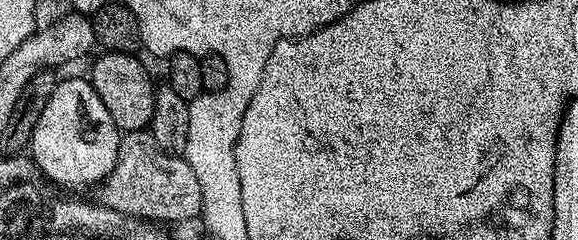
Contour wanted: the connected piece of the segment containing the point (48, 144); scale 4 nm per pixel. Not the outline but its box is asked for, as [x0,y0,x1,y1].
[29,77,120,189]

